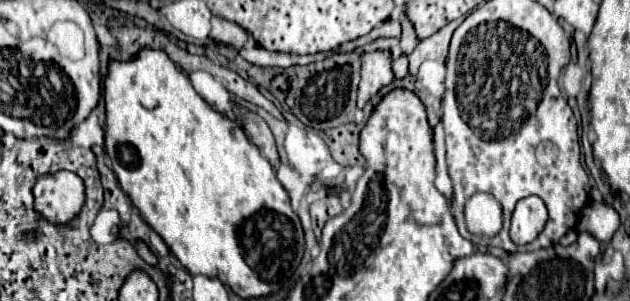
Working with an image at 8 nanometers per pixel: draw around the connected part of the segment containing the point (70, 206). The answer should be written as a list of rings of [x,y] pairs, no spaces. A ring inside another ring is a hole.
[[[68,171],[42,177],[34,187],[34,205],[50,221],[68,223],[84,205],[84,183]]]

